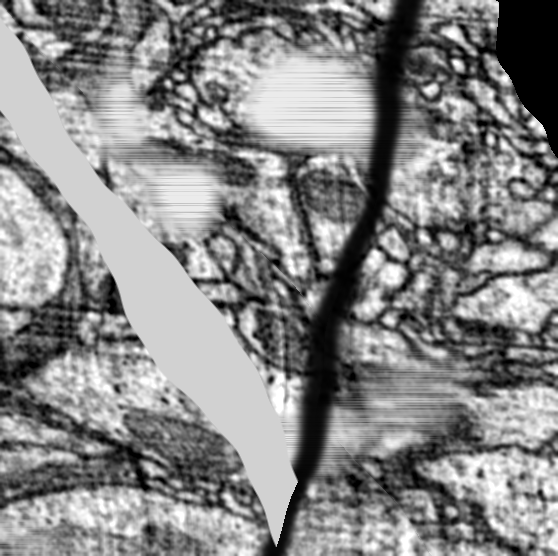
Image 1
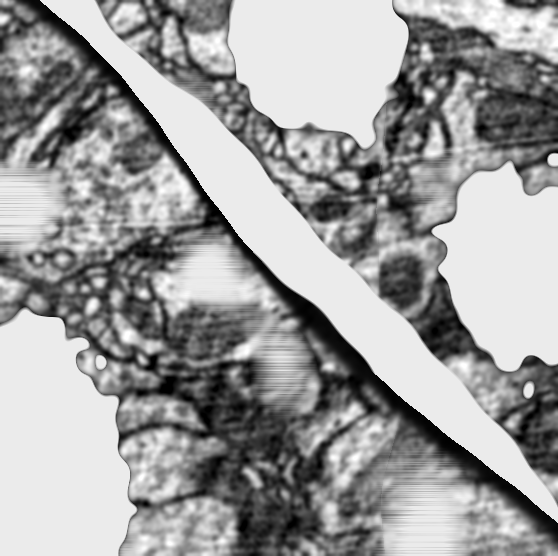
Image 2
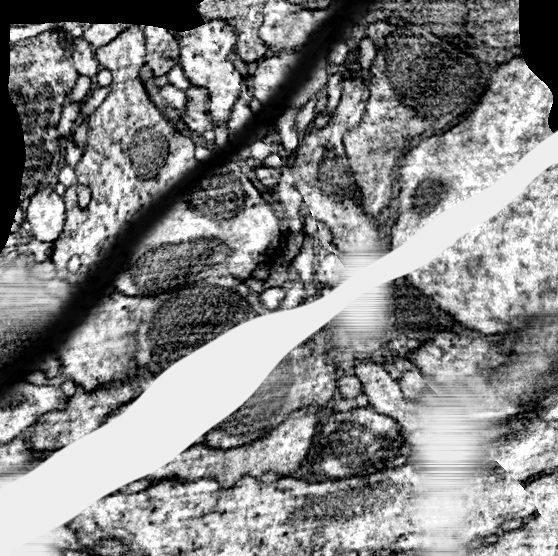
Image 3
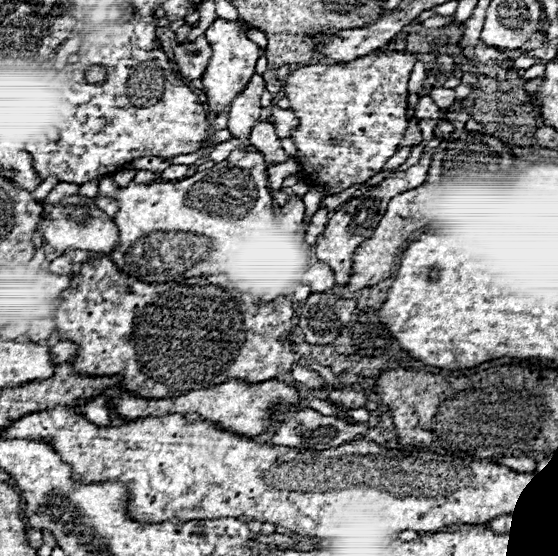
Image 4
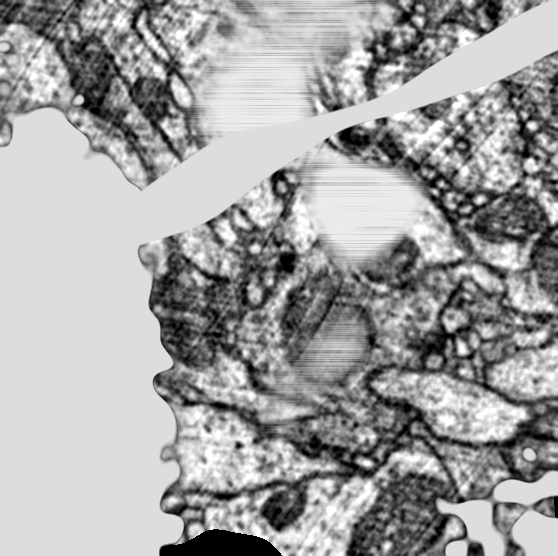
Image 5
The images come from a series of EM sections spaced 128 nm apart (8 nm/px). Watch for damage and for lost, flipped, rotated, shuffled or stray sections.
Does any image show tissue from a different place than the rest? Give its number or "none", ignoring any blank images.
none

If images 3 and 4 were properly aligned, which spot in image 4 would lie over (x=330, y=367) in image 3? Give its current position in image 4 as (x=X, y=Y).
(x=281, y=351)

